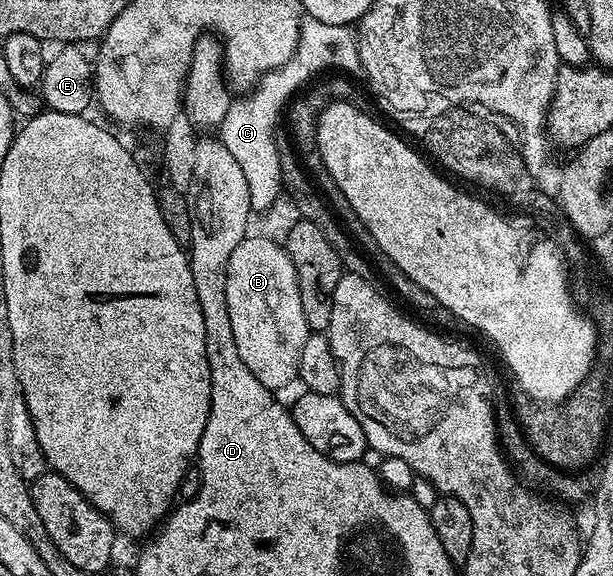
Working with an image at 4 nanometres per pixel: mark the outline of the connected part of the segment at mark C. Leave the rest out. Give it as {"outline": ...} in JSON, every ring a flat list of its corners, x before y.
{"outline":[[306,16,302,19,300,40,293,56,280,68,263,74,245,97,238,96,231,101,228,116,224,116,220,127,220,141,224,144,224,148,228,148,228,152,232,152,233,158,240,163,240,169,244,171,244,180,248,183,251,211,263,212,272,208,274,202,283,193,280,156,278,142,276,137,274,138,274,125,277,124,281,114,283,117,291,99,307,83,317,79,319,77,317,74,321,70,334,70,330,72,347,70,350,74,359,73,362,70,362,61,358,51,358,39,350,26,324,24,324,20]]}

